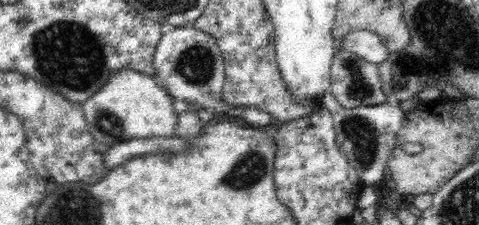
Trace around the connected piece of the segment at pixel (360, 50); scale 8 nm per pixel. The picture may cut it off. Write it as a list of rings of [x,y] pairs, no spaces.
[[[370,30],[348,32],[337,44],[339,49],[354,53],[373,64],[382,63],[390,53],[380,36]]]

